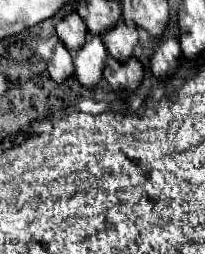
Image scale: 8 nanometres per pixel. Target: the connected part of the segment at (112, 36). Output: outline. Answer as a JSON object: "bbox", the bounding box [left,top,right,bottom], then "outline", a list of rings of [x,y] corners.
{"bbox":[103,21,137,61],"outline":[[[119,21],[117,25],[103,33],[103,45],[115,59],[127,61],[137,45],[137,27],[133,23]]]}

